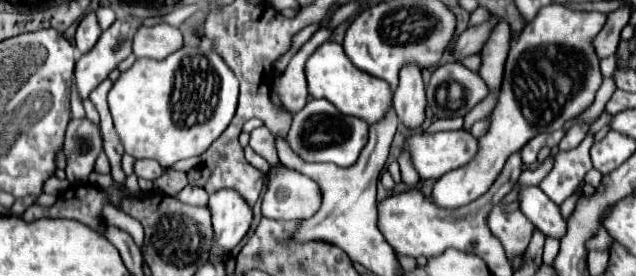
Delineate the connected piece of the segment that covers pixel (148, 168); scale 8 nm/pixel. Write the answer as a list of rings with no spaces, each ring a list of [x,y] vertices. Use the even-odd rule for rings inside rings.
[[[139,159],[139,161],[135,163],[135,175],[137,175],[137,177],[143,177],[143,179],[155,181],[157,177],[163,175],[163,171],[165,171],[165,169],[163,169],[157,161],[153,161],[153,159]]]

